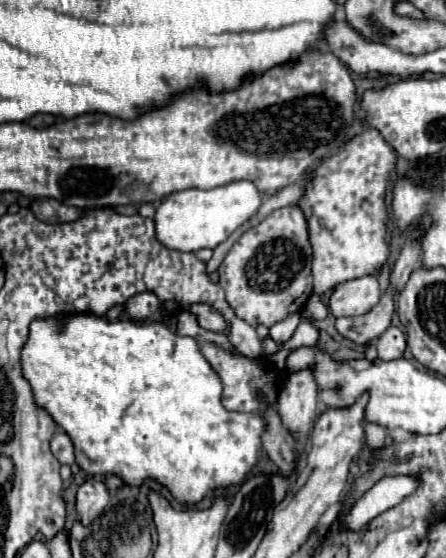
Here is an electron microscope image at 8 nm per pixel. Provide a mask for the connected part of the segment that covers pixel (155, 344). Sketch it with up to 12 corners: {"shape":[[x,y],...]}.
{"shape":[[36,319],[22,371],[88,475],[182,505],[240,485],[226,411],[164,321]]}

